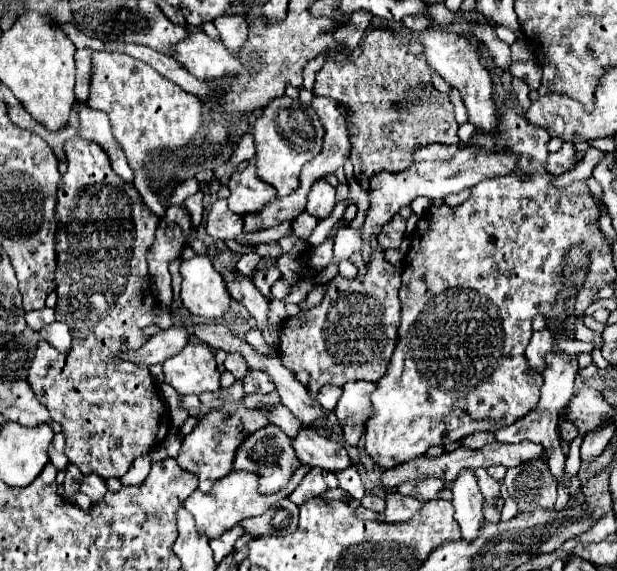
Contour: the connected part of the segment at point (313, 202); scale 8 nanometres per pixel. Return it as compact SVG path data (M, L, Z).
M317 180L309 192L305 212L323 220L335 208L335 188L327 180Z

